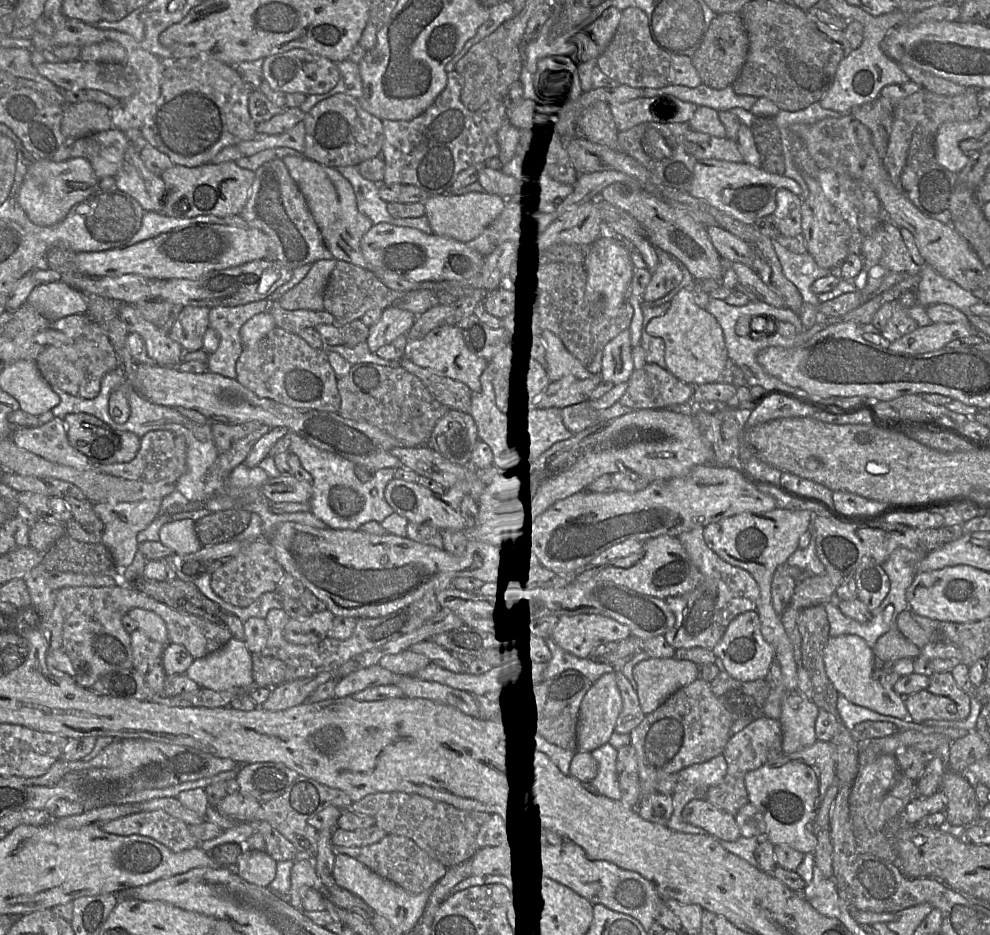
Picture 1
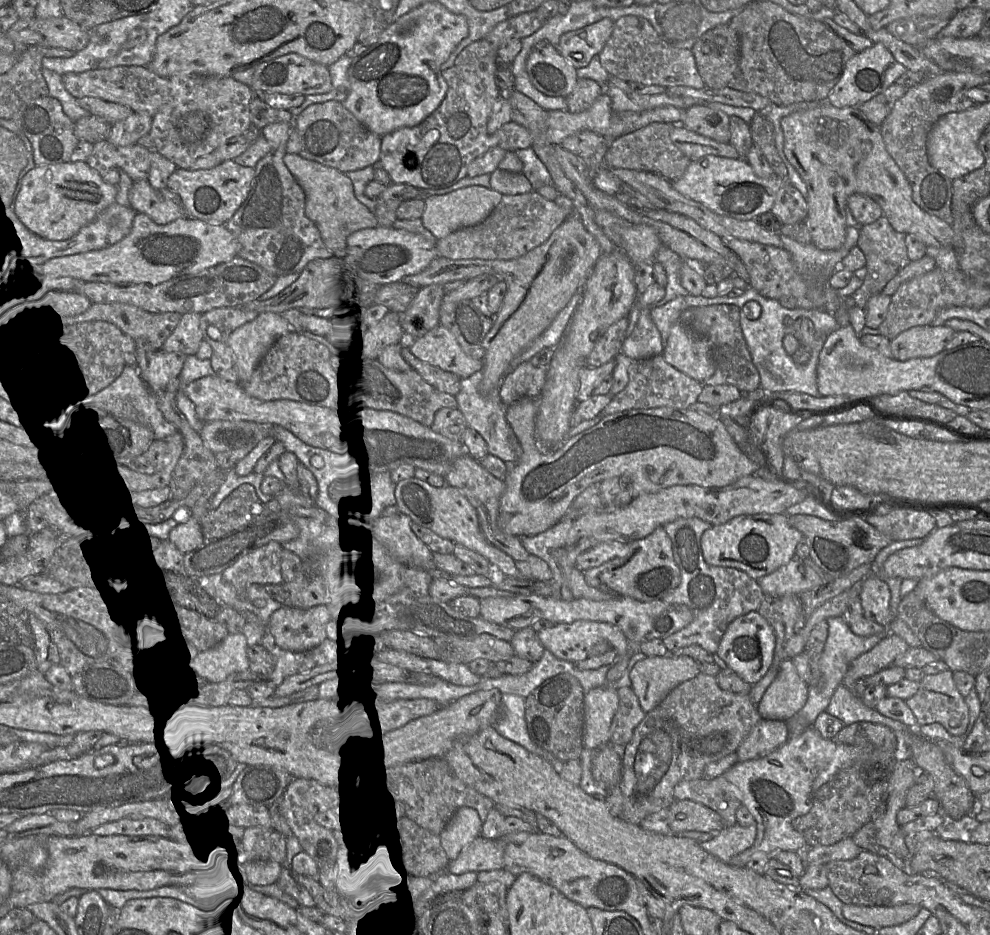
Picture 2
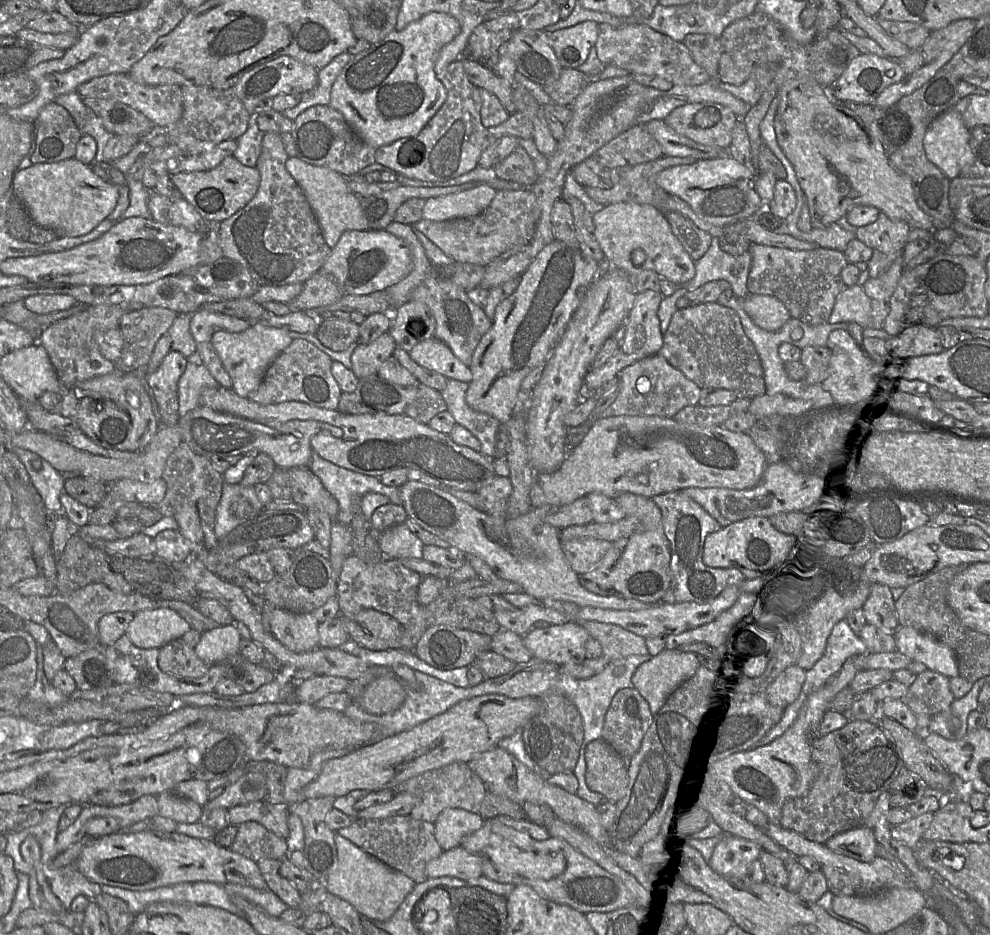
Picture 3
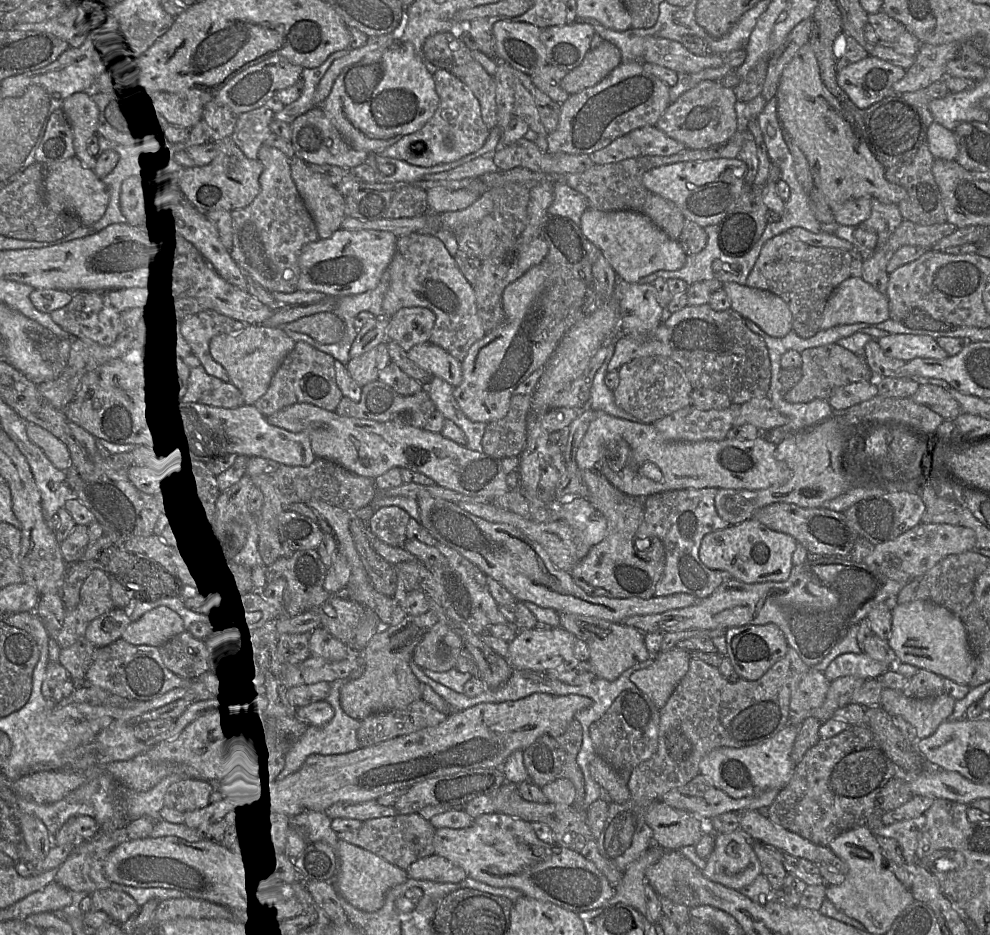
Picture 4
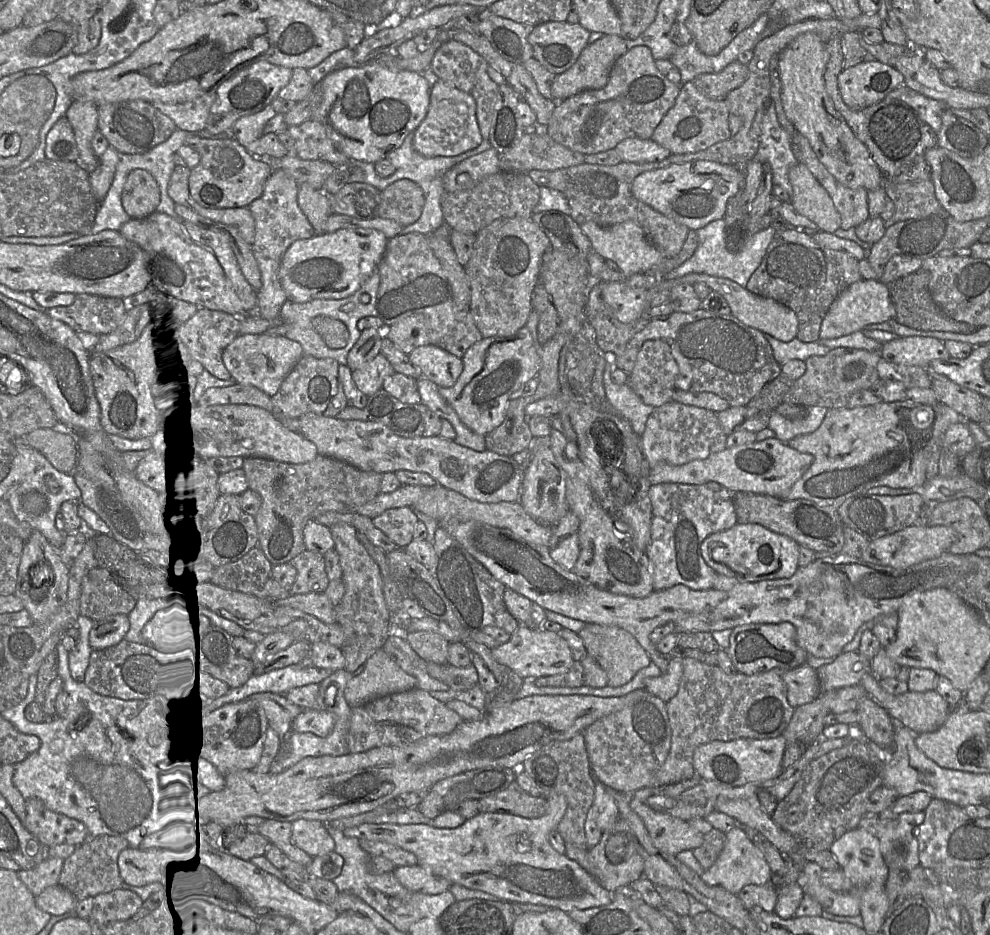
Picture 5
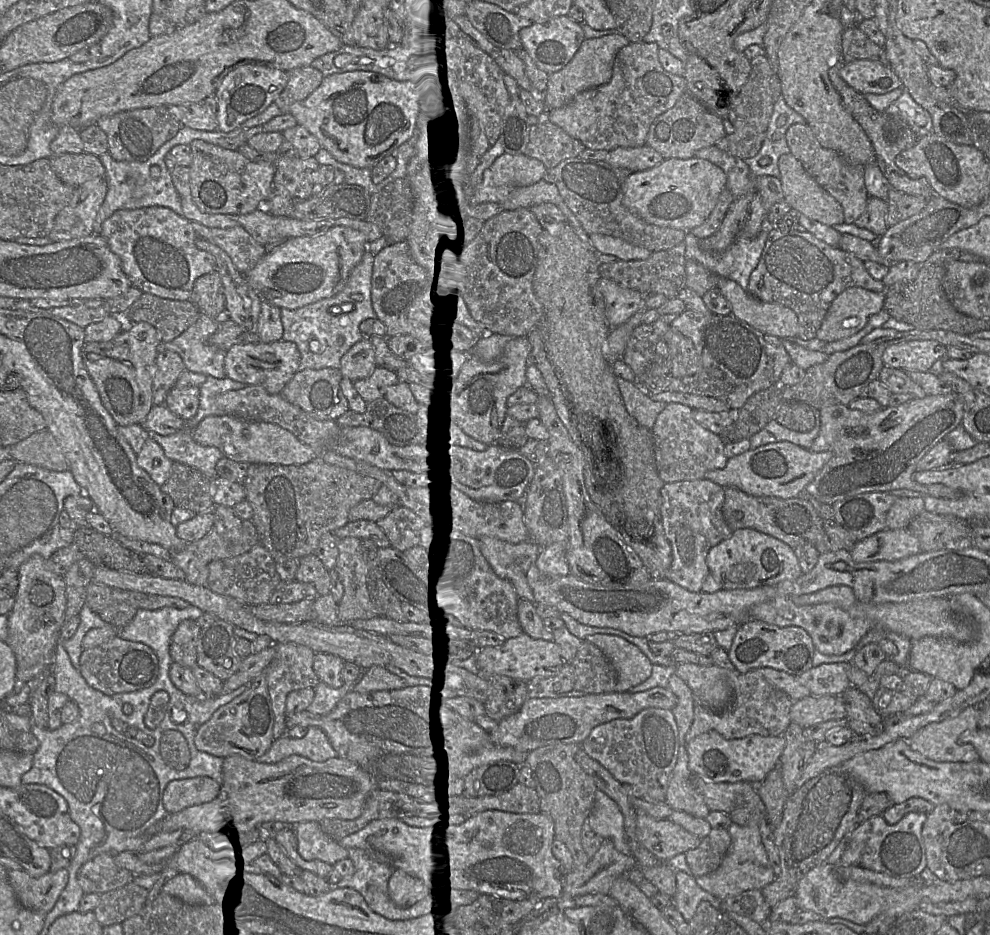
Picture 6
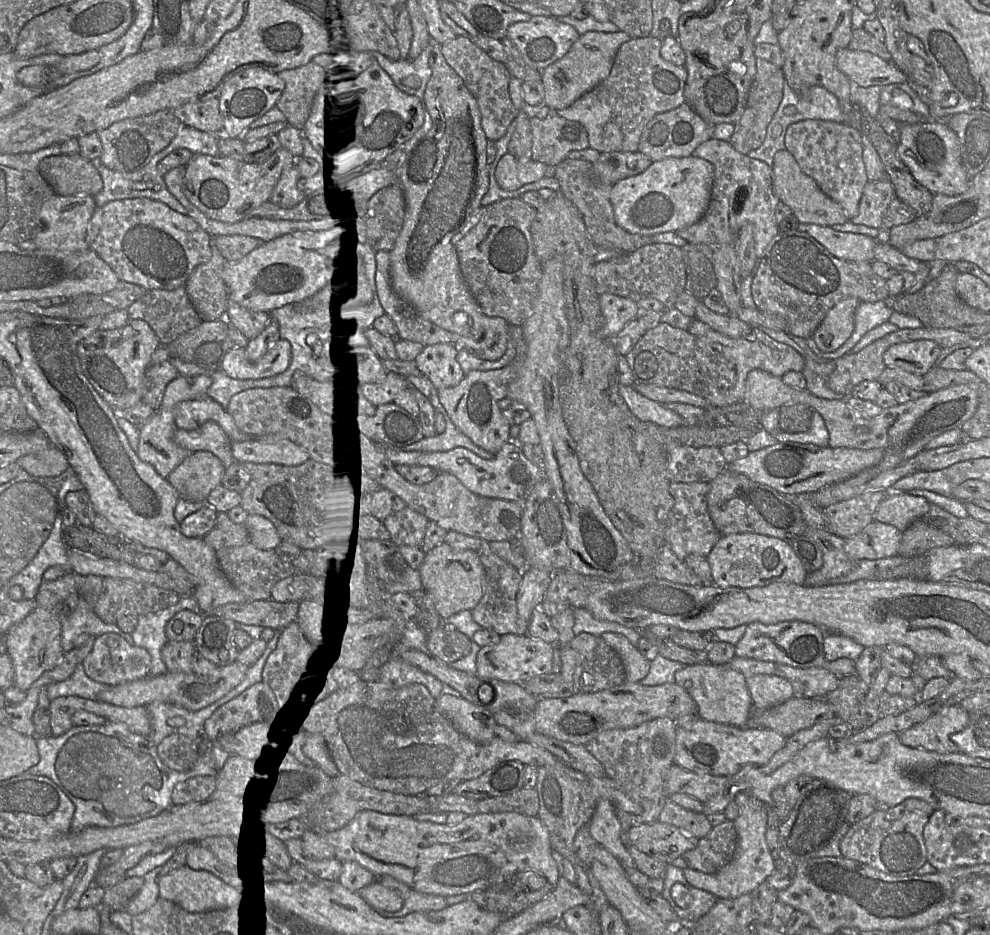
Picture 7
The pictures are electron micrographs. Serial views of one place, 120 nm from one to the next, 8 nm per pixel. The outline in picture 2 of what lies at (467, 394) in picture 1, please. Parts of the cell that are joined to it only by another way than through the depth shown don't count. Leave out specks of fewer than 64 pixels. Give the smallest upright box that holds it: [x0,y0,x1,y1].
[401,346,461,396]

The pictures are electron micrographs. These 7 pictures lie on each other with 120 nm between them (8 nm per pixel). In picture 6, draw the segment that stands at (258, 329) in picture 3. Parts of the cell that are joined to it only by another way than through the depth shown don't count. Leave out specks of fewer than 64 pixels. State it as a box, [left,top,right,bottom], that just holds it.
[224,341,300,394]

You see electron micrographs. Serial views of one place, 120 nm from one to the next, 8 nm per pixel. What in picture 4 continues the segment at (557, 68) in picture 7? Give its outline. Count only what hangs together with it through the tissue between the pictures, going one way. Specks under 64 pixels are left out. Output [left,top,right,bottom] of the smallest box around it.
[561,40,621,95]

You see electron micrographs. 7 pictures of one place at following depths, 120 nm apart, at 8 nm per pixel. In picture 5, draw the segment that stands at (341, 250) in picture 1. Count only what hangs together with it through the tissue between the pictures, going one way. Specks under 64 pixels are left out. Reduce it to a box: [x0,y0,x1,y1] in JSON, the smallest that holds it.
[298,184,332,233]

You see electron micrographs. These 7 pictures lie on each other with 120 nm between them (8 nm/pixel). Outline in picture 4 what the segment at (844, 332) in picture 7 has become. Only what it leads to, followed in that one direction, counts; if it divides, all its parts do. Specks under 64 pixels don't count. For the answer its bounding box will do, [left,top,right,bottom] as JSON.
[820,277,889,329]

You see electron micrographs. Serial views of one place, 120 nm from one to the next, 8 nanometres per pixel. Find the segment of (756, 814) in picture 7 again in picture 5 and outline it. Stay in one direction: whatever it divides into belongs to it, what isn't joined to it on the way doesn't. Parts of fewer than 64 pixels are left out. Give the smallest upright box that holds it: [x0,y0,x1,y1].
[700,825,771,895]

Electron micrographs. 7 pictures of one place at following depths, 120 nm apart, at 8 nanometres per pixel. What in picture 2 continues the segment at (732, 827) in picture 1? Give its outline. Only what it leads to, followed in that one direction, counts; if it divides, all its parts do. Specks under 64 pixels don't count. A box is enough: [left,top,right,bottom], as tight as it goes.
[669,800,724,833]

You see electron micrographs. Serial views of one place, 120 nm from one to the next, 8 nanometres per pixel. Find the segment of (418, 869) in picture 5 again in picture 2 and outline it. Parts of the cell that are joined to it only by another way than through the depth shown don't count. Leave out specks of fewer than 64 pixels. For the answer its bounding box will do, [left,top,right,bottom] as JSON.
[445,837,504,875]

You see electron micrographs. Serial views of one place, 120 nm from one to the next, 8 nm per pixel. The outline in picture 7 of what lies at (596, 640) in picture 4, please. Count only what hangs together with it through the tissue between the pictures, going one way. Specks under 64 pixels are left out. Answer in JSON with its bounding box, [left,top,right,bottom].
[600,632,650,683]

